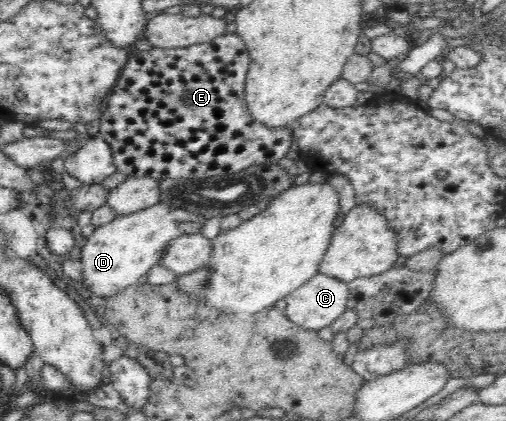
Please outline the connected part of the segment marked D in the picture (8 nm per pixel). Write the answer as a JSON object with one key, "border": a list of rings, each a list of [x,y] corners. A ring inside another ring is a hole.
{"border":[[[160,201],[136,213],[116,216],[106,225],[98,226],[81,247],[81,282],[96,297],[110,299],[118,295],[129,285],[138,284],[142,275],[159,264],[169,241],[184,234],[200,233],[206,219],[208,217]]]}

